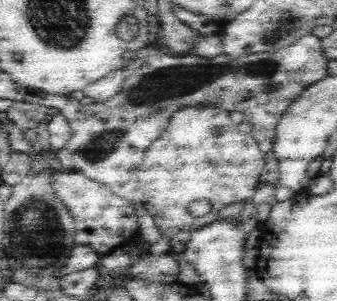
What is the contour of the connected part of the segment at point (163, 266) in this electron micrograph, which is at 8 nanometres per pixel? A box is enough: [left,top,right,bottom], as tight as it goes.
[126,254,179,284]

